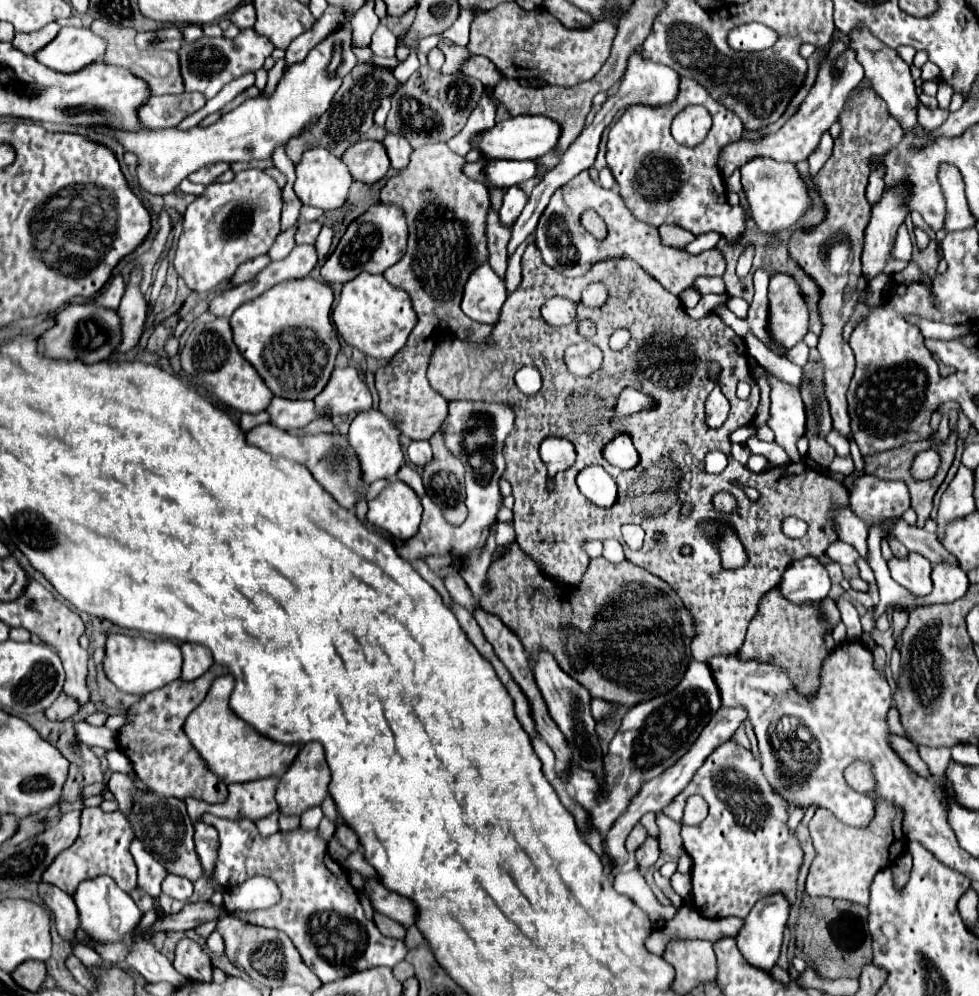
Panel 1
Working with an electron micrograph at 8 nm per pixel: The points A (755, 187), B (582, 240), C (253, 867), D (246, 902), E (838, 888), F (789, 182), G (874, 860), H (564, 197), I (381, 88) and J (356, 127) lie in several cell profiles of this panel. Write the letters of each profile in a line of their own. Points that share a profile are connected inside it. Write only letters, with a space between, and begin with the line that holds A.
A F
B H
C
D
E G
I J

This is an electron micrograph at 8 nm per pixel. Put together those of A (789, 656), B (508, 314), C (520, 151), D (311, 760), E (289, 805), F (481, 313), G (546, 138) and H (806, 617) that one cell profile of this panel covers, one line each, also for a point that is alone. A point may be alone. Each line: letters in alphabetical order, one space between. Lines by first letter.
A H
B
C G
D E
F

